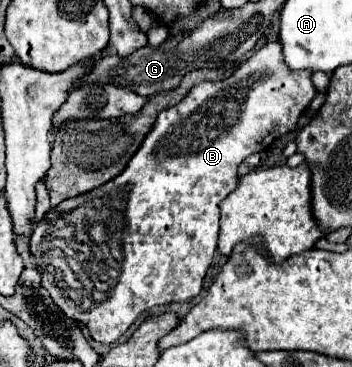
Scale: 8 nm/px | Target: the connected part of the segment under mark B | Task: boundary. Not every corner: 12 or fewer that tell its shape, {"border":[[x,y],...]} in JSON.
{"border":[[268,42],[32,232],[98,342],[200,294],[238,166],[314,98]]}

